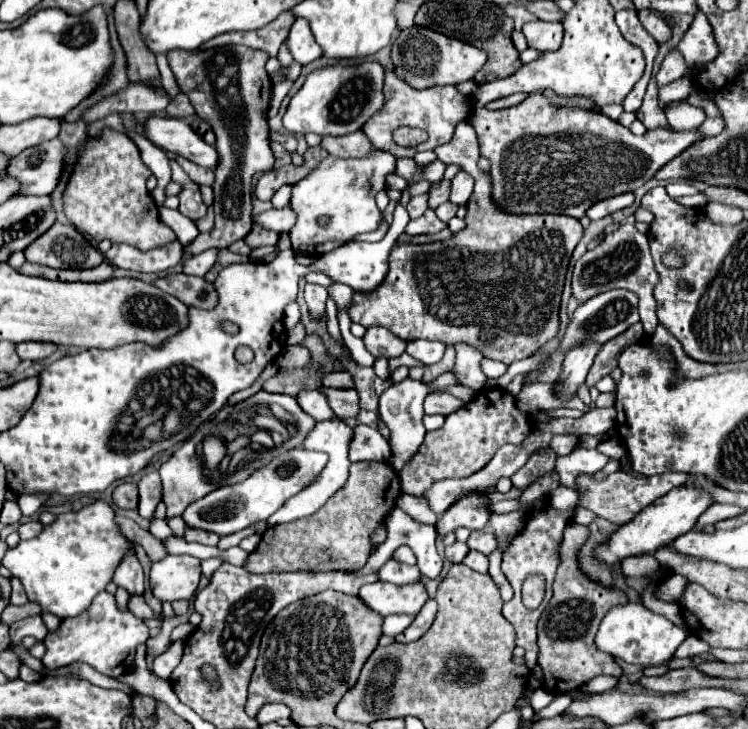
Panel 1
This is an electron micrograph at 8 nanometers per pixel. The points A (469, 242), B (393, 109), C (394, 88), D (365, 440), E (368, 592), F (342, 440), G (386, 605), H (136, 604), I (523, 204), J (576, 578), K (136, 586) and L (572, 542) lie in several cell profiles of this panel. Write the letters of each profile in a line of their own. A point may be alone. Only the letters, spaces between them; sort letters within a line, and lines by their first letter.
A
B C
D
E G
F
H
I
J L
K

